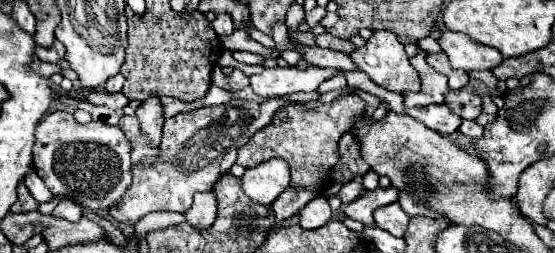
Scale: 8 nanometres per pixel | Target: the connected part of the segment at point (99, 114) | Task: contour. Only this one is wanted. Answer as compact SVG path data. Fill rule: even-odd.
M62 98L64 104L72 106L72 108L82 108L86 112L92 114L94 120L100 120L100 122L106 122L106 124L118 124L118 120L124 116L122 110L112 110L112 108L106 108L106 106L94 106L94 104L88 104L84 100L74 100L74 98Z

